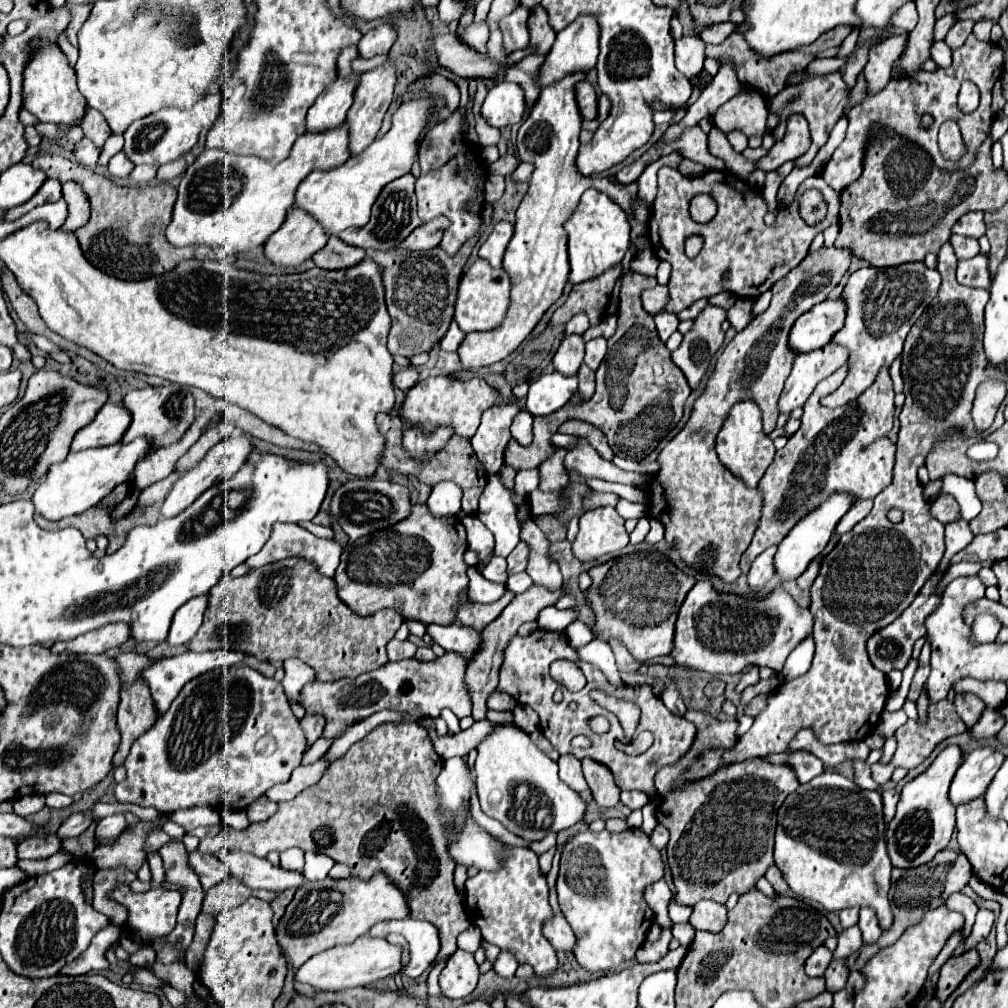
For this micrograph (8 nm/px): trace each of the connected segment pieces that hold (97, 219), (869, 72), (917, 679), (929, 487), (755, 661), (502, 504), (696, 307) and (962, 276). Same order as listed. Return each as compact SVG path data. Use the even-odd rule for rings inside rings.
M39 155L31 163L35 169L47 173L47 177L57 179L59 183L73 181L81 185L91 201L91 219L87 225L75 231L81 251L87 261L93 263L99 271L113 275L123 281L141 281L149 277L163 275L175 269L181 261L187 259L211 259L217 257L213 251L203 247L183 247L177 249L165 239L165 225L171 219L173 203L177 199L177 189L169 183L143 185L143 187L119 187L103 175L93 173L61 155ZM161 211L163 211L163 229L161 229Z
M907 33L893 35L869 51L869 61L863 69L869 85L869 95L875 95L887 87L887 83L891 81L893 61L901 55L905 41L907 41Z
M919 665L919 667L917 667L917 673L915 673L915 677L913 677L911 689L909 689L909 699L915 701L915 699L919 697L921 689L923 689L923 685L925 685L925 681L927 681L927 677L929 677L929 667Z
M942 479L930 481L923 486L923 495L926 500L934 501L941 495Z
M699 581L687 593L679 609L669 657L679 665L713 675L735 675L747 665L771 667L779 673L789 653L811 633L811 611L799 607L781 587L763 601L751 601L737 595L715 593L709 581Z
M495 473L487 479L477 510L477 517L495 535L495 555L501 557L507 557L520 542L520 523L515 517L511 495L513 493L503 485L501 475Z
M701 299L699 303L693 303L691 307L683 309L683 311L679 313L679 319L681 319L681 321L683 321L683 319L695 319L705 307L707 307L707 299Z
M967 259L959 261L957 267L957 281L967 287L991 287L991 273L989 273L989 259Z

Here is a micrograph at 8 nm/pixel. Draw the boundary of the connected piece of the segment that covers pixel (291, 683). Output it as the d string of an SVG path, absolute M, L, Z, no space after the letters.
M287 659L283 663L283 667L285 667L285 679L281 681L281 685L283 685L289 699L297 699L303 685L315 679L315 673L309 665L305 665L299 659Z

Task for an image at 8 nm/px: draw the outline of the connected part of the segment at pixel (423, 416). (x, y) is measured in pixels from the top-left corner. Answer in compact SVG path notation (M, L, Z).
M427 377L405 393L405 401L401 403L401 423L405 429L421 429L423 435L431 435L439 427L449 427L455 435L469 439L475 435L483 411L491 409L497 401L499 391L483 379L473 377L451 383L449 377Z

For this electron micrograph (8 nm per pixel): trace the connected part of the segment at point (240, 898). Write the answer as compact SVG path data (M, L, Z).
M231 877L231 881L221 881L219 885L215 885L213 889L209 889L209 891L205 893L201 913L219 915L219 911L229 909L229 907L237 907L237 905L241 905L245 899L249 899L251 895L261 897L261 899L265 899L265 901L271 901L271 899L275 897L275 893L249 889L247 885L243 885L241 881L237 881L235 877Z

